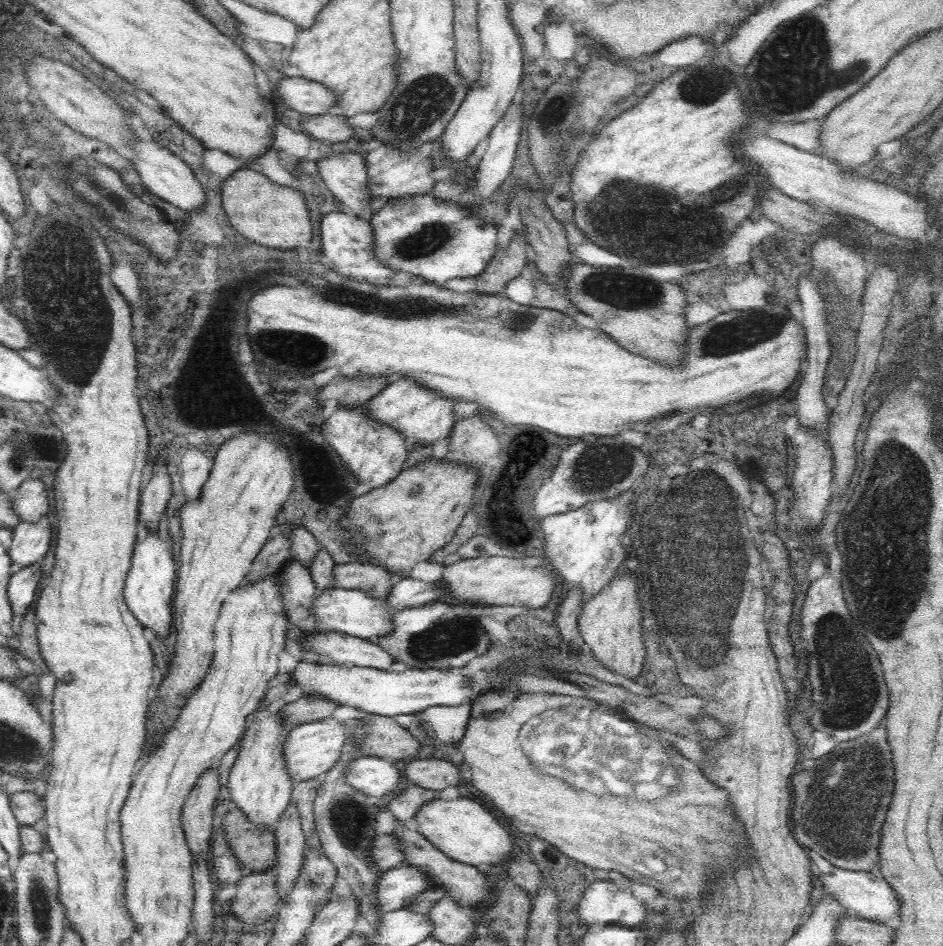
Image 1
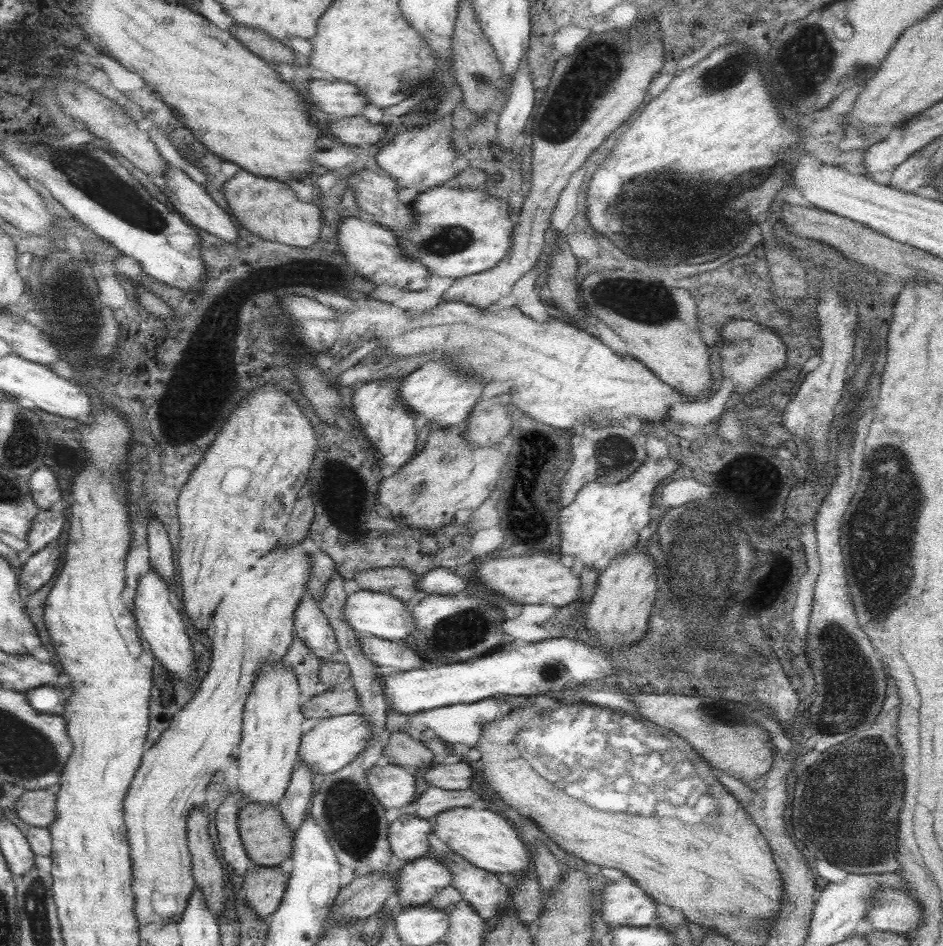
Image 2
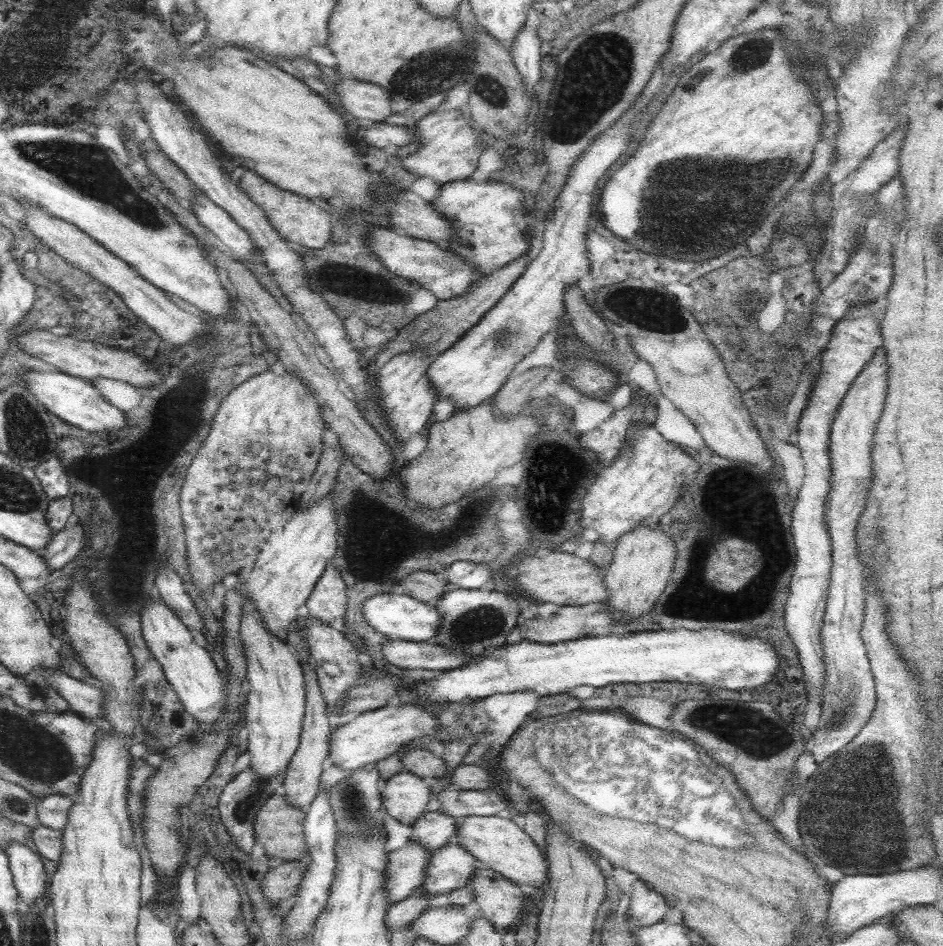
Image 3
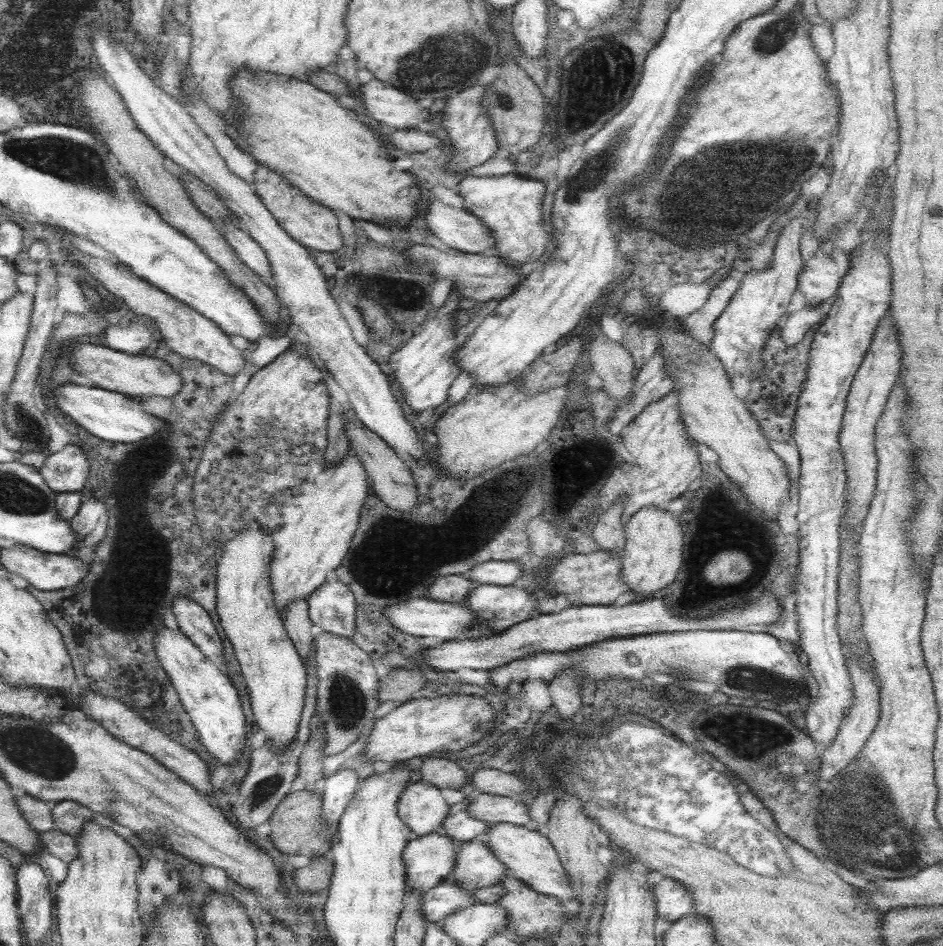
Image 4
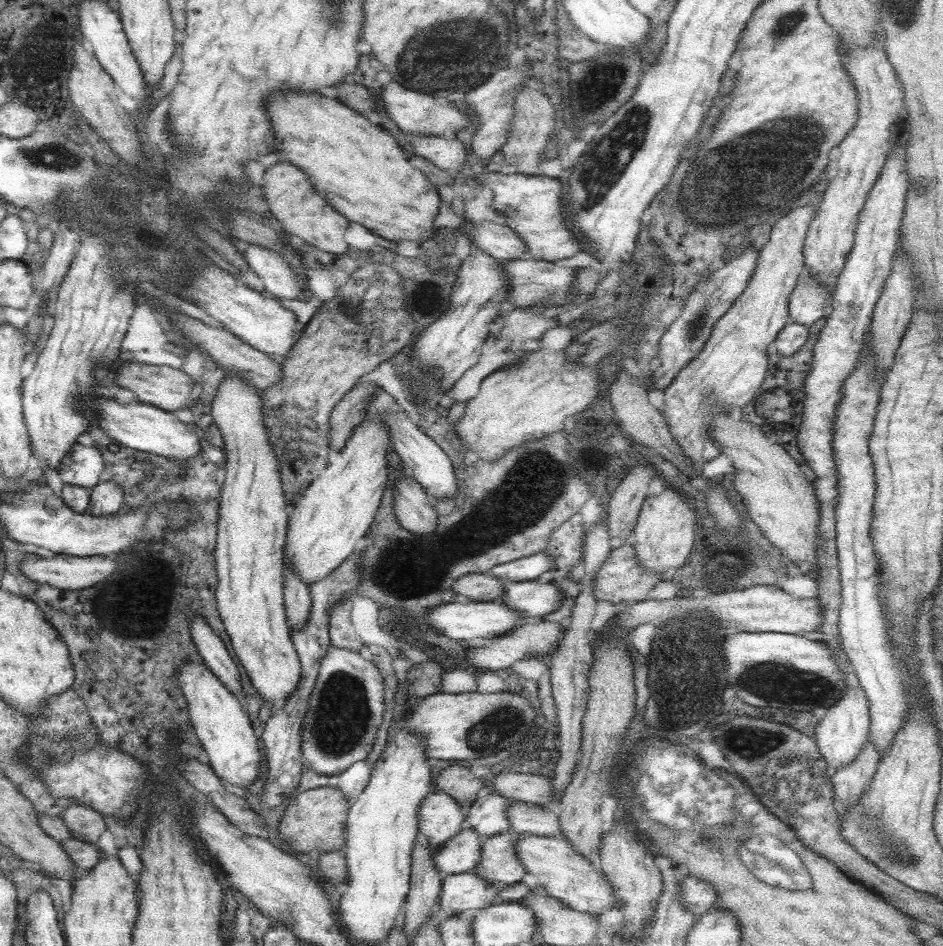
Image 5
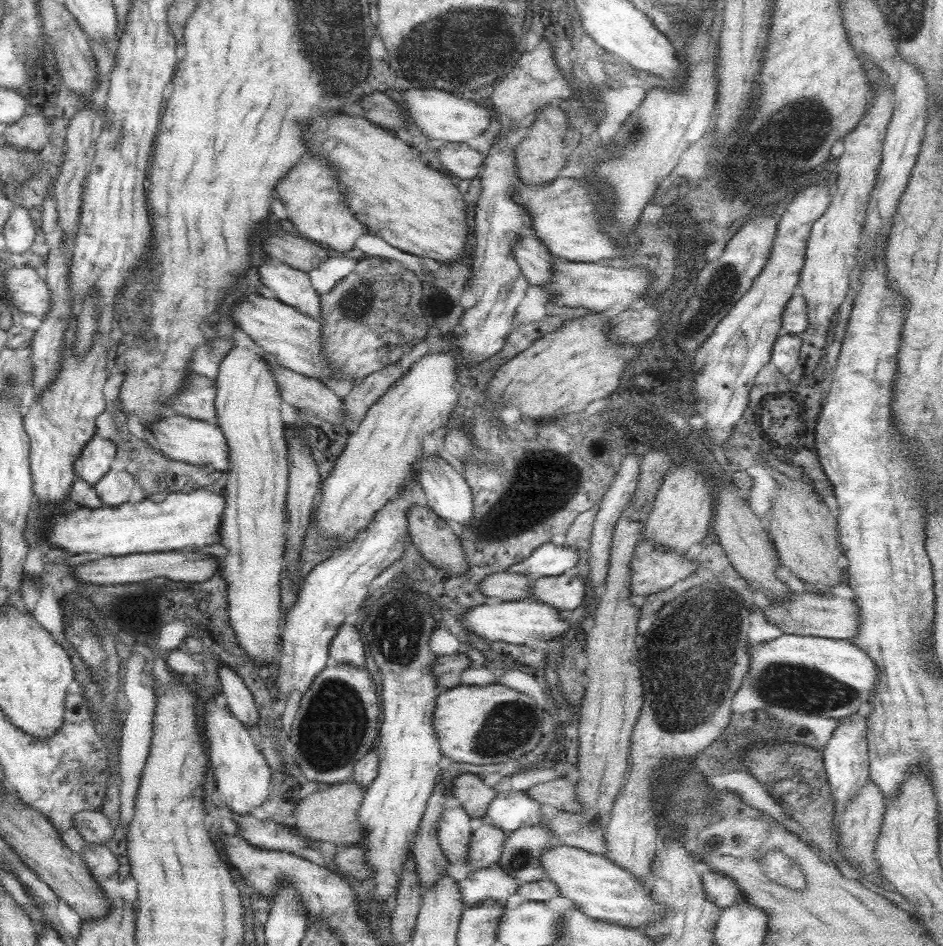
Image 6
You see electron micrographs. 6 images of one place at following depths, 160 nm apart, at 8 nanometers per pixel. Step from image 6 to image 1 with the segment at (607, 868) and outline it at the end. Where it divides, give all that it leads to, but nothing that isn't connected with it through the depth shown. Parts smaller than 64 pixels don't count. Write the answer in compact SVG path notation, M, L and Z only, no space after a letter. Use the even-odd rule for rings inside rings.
M435 797L419 806L414 819L419 834L439 852L462 864L473 867L477 864L486 864L492 867L505 862L513 855L511 835L483 806L479 806L473 800L461 797L446 800Z

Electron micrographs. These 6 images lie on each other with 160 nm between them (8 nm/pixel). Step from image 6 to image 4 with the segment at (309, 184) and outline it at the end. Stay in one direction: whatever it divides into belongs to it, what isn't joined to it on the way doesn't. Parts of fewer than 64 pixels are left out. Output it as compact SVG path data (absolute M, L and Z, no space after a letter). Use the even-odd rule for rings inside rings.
M257 166L255 172L252 172L251 185L265 208L293 240L302 244L306 249L317 252L335 252L341 248L342 236L338 231L338 220L334 211L307 198L278 173L271 172L263 166Z

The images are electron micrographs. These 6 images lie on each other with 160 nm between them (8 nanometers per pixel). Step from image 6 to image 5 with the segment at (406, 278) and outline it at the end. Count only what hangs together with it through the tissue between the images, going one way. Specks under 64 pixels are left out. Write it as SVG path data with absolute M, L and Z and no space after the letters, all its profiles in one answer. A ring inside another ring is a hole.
M383 260L355 268L339 286L339 295L324 300L304 324L302 333L292 344L289 356L281 359L281 382L259 391L260 411L265 419L268 443L273 450L287 504L299 500L303 488L311 484L326 463L328 448L328 416L335 404L353 388L357 379L374 370L396 353L403 353L417 332L404 303L400 276Z

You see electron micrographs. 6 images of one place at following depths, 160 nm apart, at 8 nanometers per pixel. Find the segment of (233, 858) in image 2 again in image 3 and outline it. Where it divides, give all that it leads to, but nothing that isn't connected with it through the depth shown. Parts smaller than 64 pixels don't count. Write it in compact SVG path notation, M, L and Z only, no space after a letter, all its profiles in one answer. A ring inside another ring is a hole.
M250 766L243 771L234 775L232 779L221 789L216 800L217 814L219 814L219 822L225 827L227 834L231 835L233 845L241 853L249 855L251 849L255 846L255 834L253 833L253 822L255 812L263 804L264 800L270 798L273 790L281 787L284 773L268 776L267 778L259 778L250 769Z

